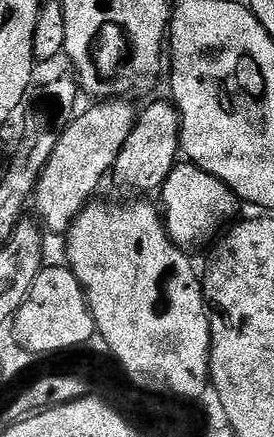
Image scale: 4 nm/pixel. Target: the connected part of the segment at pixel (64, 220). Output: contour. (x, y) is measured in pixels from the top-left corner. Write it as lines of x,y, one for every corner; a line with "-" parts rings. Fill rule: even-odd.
116,97
97,103
100,103
97,107
86,108
69,127
67,124
61,130
48,164
40,174
34,207
36,203
39,222
49,232
67,232
81,211
93,202
95,195
92,194
99,189
103,179
109,178
112,166
118,161
118,153
122,153
122,145
126,145
126,137
130,137
136,124
137,108
132,108
127,98

